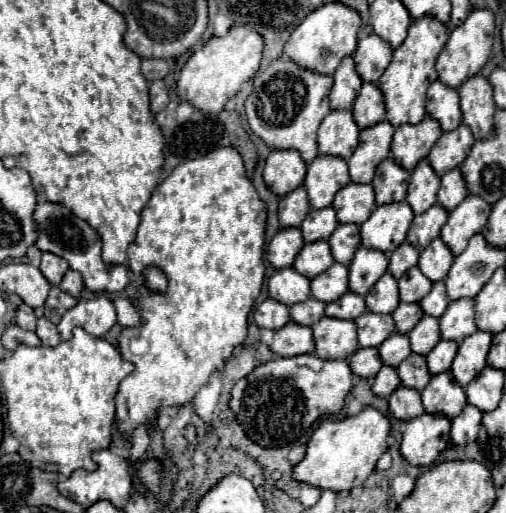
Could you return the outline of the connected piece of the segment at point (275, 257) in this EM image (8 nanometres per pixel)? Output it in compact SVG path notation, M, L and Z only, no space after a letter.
M283 228L279 230L269 248L267 248L267 260L273 268L289 268L293 266L295 256L303 248L303 236L299 228Z

